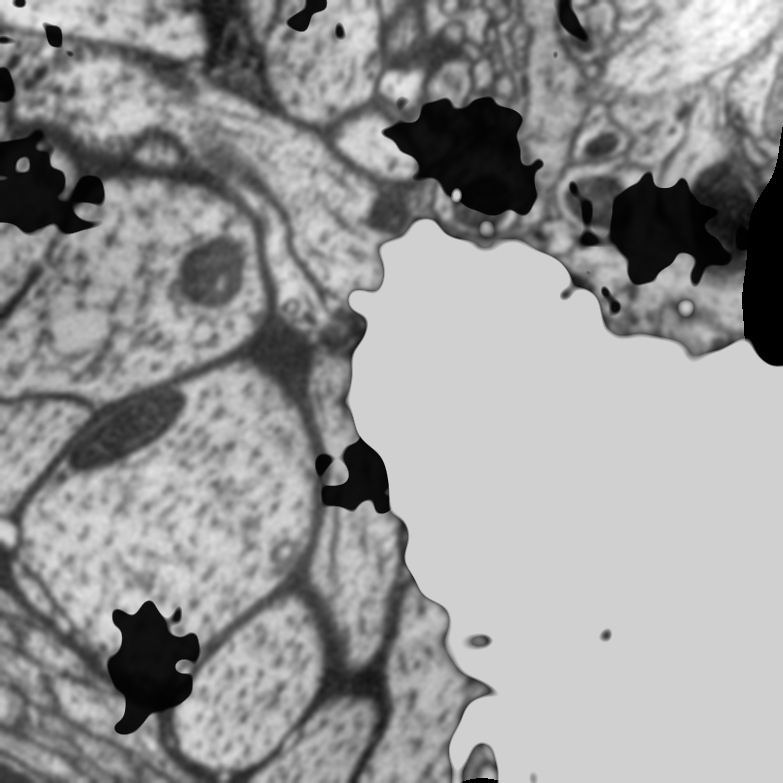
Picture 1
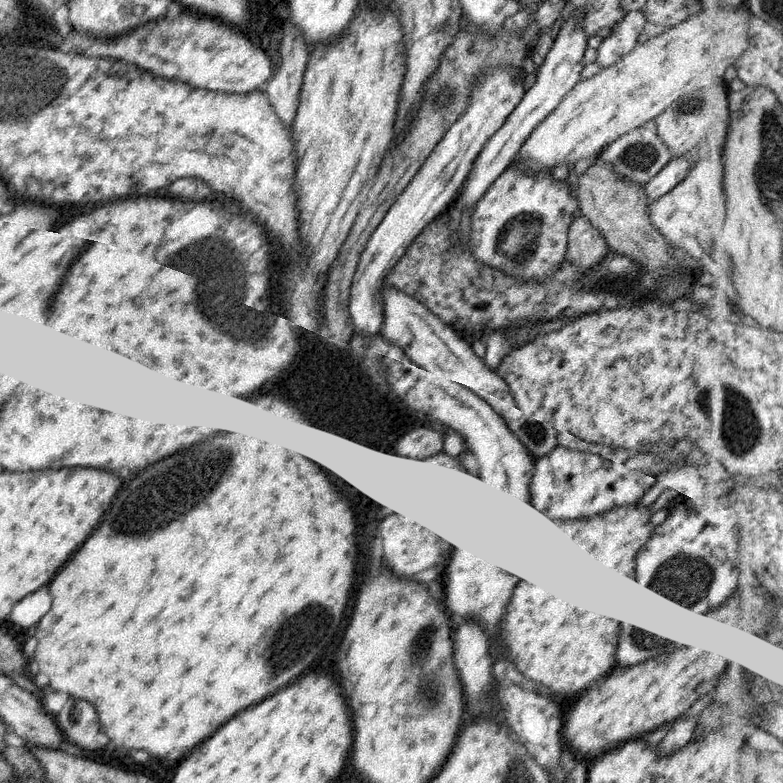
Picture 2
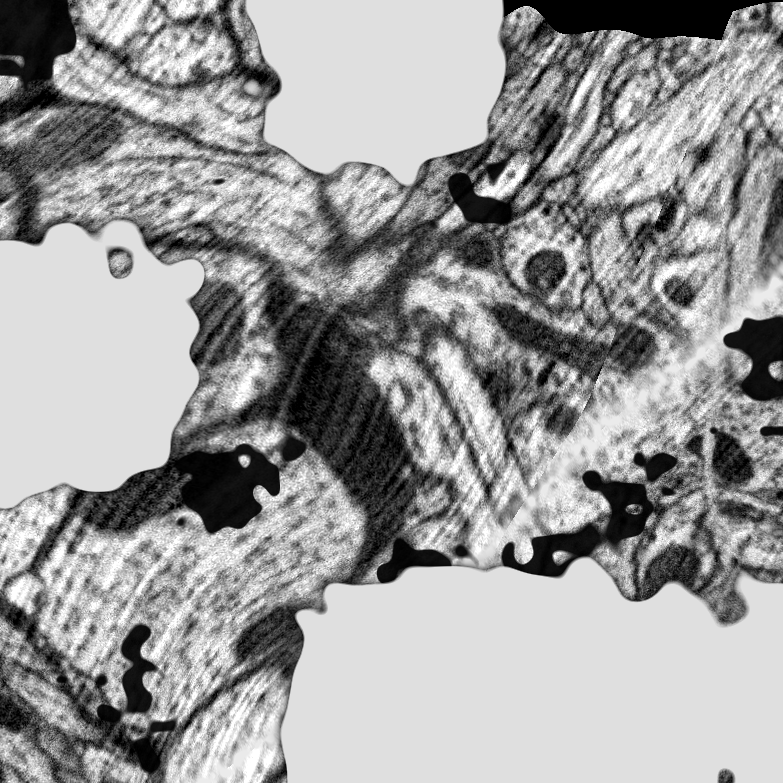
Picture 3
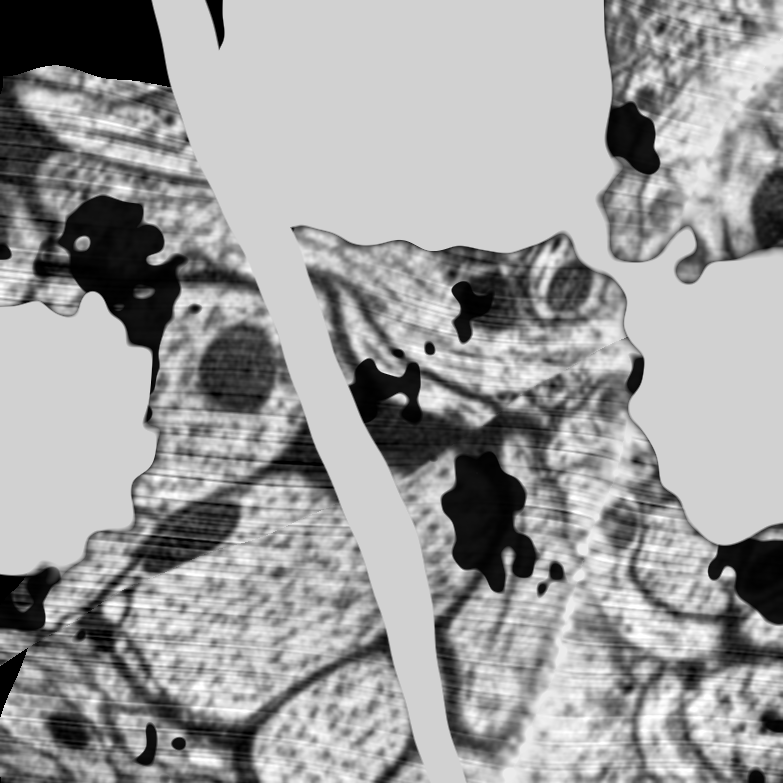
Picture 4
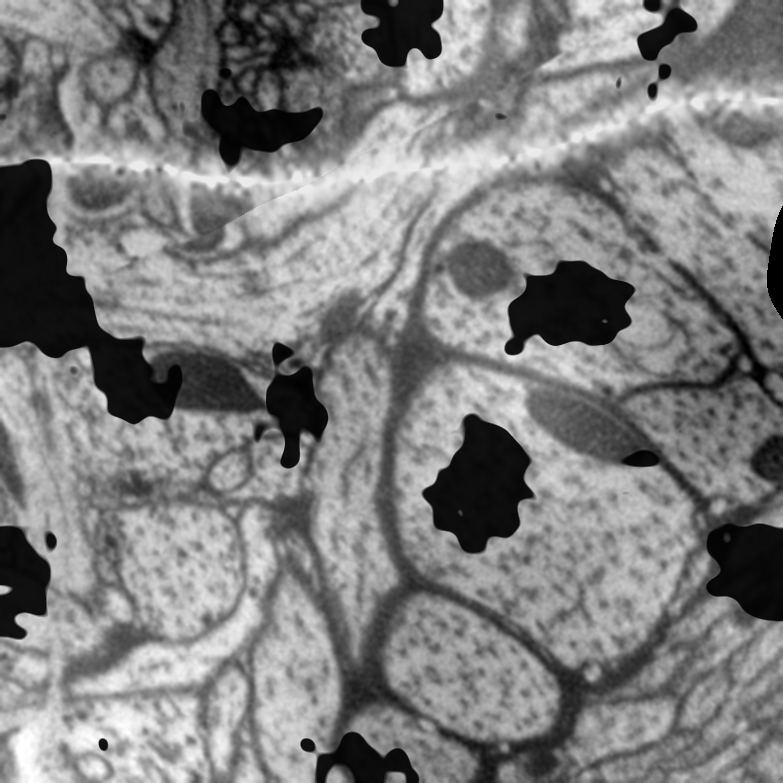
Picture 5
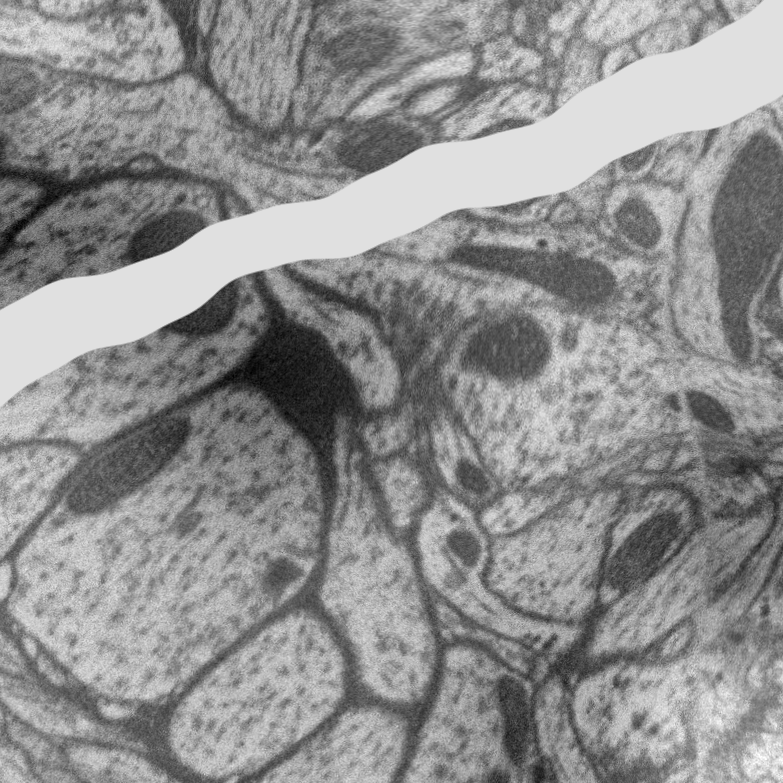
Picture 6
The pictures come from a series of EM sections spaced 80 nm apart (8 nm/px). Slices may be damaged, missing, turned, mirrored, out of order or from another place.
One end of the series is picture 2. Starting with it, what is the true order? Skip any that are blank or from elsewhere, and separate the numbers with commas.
2, 3, 6, 4, 1, 5

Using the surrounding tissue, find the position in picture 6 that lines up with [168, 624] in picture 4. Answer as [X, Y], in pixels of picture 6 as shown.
[71, 590]

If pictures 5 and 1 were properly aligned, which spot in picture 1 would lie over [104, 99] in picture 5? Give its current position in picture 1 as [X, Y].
[638, 122]

